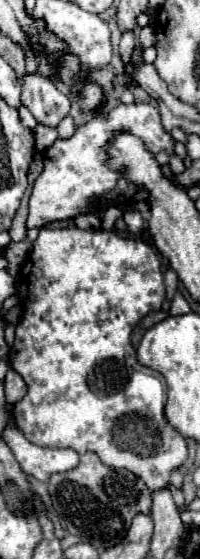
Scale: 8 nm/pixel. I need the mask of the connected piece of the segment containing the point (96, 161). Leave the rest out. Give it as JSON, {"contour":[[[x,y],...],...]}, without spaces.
{"contour":[[[146,102],[134,104],[118,104],[110,112],[96,114],[86,124],[78,126],[70,138],[58,138],[48,150],[44,158],[44,170],[34,182],[34,190],[30,196],[30,214],[28,214],[28,228],[42,228],[44,224],[56,220],[74,220],[78,214],[90,214],[90,202],[94,196],[104,198],[112,192],[122,178],[120,170],[108,168],[108,148],[110,140],[118,132],[130,132],[138,136],[146,150],[152,154],[168,152],[174,156],[174,138],[164,130],[160,112],[156,106]]]}

